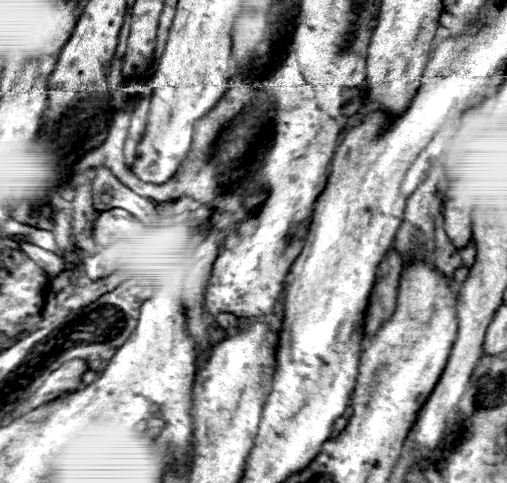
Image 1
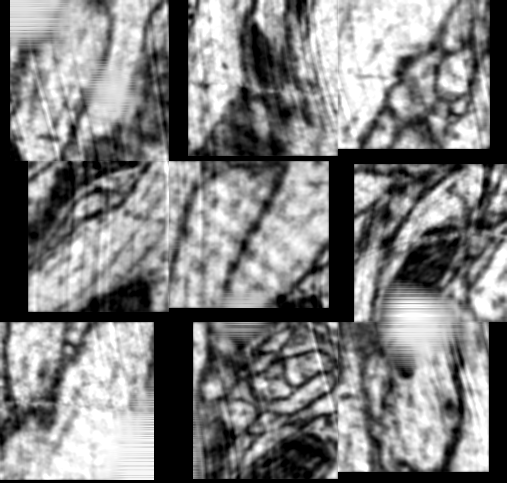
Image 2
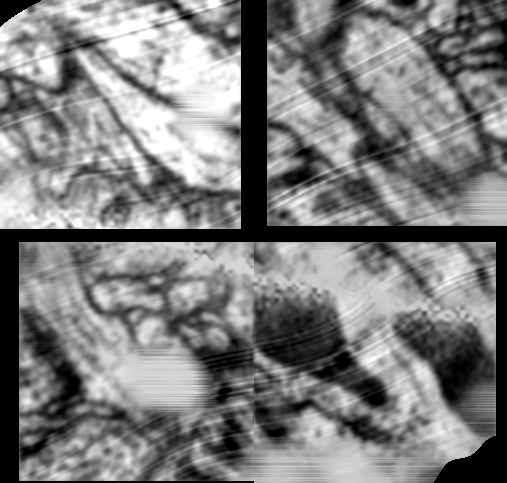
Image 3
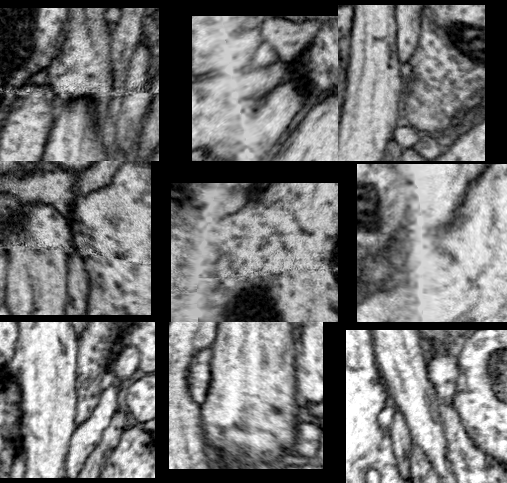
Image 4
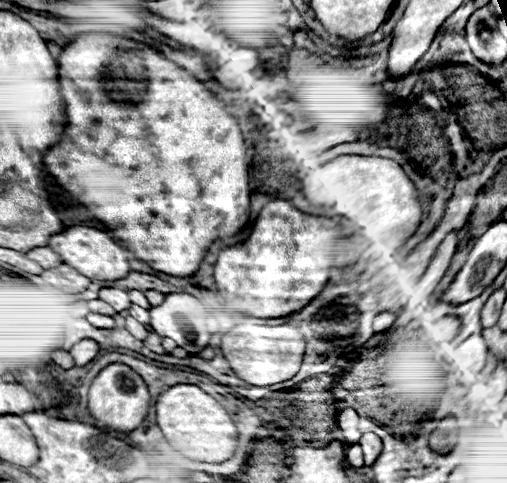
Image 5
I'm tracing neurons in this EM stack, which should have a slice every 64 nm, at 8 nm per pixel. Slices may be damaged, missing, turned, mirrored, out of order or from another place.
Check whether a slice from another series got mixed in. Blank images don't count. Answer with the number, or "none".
5

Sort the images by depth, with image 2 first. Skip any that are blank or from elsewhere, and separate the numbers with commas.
2, 1, 3, 4

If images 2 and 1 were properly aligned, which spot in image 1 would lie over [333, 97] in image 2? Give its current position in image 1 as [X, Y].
[318, 87]

